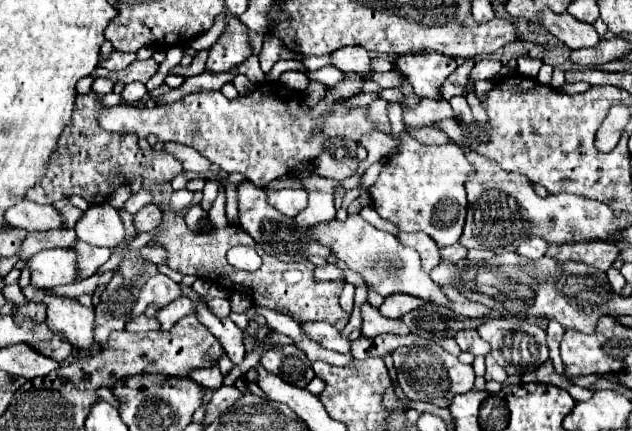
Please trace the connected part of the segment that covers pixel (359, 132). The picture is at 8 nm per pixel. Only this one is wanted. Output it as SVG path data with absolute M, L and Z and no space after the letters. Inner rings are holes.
M348 74L338 86L328 88L328 96L314 108L304 108L298 92L282 86L280 82L264 82L260 90L236 100L226 100L222 92L196 92L184 100L170 106L132 108L132 106L112 106L102 108L98 124L108 132L128 134L134 132L138 138L156 134L162 142L178 142L198 150L204 158L218 164L228 174L240 172L256 186L264 188L268 182L290 174L300 160L314 160L322 152L324 138L350 138L354 142L364 136L364 132L374 130L372 122L366 120L364 108L346 110L344 104L330 108L334 100L346 100L358 94L364 80L360 74ZM330 110L330 116L322 124L318 134L312 134L316 120Z

